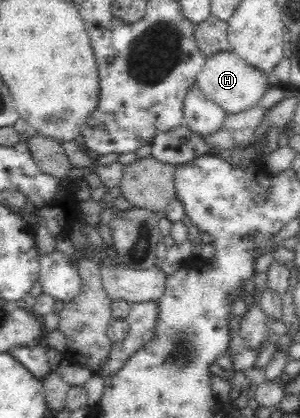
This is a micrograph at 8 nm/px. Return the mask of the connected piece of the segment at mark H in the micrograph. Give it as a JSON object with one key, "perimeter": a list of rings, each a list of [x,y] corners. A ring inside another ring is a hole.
{"perimeter":[[[220,51],[206,58],[203,69],[196,77],[197,87],[227,115],[251,109],[259,103],[266,91],[273,85],[267,82],[267,72],[249,65],[233,51]]]}

